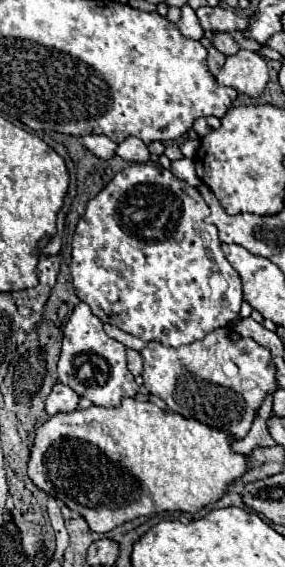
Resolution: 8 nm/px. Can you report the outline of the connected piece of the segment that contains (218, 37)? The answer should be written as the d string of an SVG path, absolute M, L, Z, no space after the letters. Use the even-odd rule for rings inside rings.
M216 32L214 38L212 38L212 44L226 56L230 54L236 54L240 48L246 48L246 50L260 50L262 46L254 46L254 42L246 42L246 38L242 38L242 32L230 32L230 34L220 34Z

